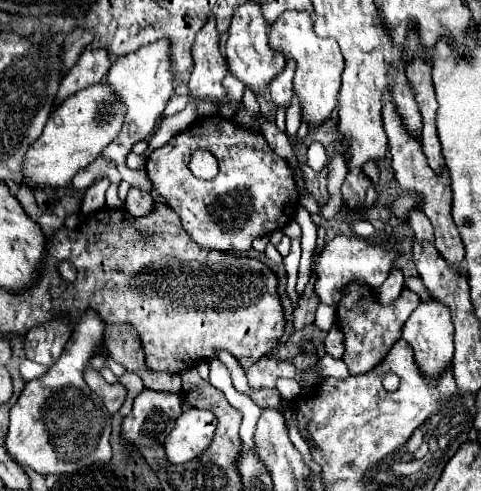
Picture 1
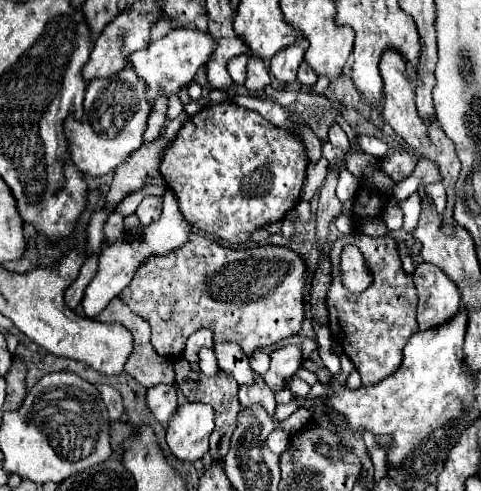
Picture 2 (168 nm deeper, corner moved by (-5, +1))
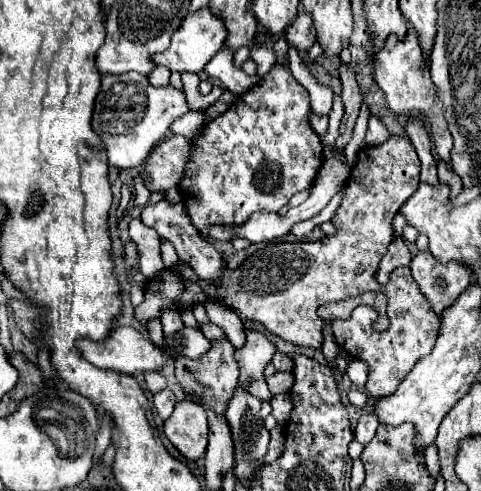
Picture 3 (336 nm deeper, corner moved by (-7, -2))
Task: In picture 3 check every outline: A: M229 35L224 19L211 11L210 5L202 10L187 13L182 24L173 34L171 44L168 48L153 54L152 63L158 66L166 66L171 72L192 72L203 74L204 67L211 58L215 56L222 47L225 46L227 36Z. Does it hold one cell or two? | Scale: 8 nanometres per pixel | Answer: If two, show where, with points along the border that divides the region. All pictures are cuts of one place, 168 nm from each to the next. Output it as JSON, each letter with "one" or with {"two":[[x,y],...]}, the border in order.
{"A":"one"}

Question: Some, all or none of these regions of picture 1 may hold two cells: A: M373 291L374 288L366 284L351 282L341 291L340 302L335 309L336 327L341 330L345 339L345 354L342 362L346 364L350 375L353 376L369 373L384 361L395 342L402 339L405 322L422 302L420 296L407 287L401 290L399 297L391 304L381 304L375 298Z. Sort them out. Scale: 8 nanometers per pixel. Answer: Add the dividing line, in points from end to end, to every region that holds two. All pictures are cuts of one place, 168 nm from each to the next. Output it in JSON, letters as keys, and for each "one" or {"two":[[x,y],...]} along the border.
{"A":"one"}

